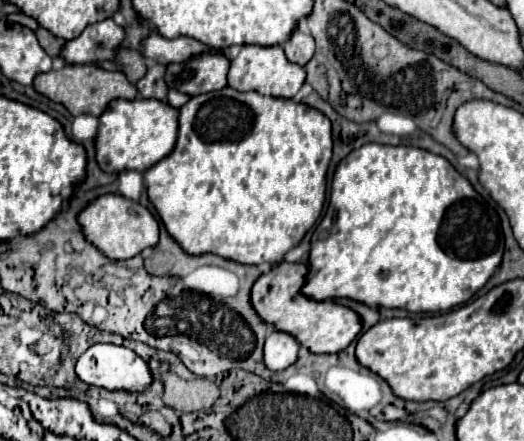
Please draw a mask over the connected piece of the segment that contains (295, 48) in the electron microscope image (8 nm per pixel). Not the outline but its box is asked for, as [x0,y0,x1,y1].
[284,29,314,65]

